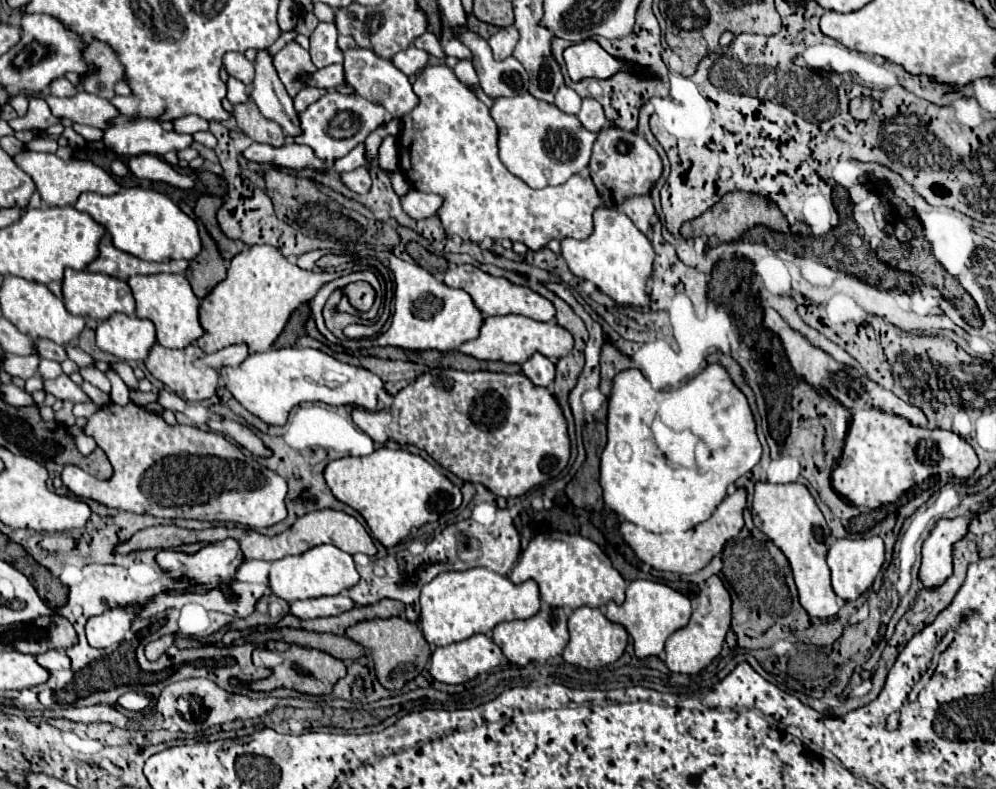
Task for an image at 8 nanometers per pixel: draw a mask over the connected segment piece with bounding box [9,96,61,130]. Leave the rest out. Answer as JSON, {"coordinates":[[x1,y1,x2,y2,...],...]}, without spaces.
{"coordinates":[[31,96,29,98,29,110,25,116,15,118,9,122,13,130,47,130,53,124,59,124,61,118,57,118,51,110,49,104,41,96]]}

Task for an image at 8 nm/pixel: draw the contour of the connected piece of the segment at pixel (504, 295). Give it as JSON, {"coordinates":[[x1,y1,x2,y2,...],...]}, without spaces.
{"coordinates":[[463,264,463,266,451,266,447,268,445,272,445,278,443,282,451,288,461,288,465,290,475,306,485,314,485,316,497,316,497,314,519,314,519,316,527,316,527,318,533,318,533,320,539,320,539,322,551,322,555,318,555,306,539,296,537,292,525,288,525,286,517,286,517,284,511,284,507,282,505,278,495,278,495,276,489,276,485,272,481,272,477,266,473,264]]}

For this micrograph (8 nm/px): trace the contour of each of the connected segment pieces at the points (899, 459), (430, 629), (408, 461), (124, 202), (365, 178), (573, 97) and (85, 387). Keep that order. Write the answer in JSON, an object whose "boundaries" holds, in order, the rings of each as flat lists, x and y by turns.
{"boundaries":[[[859,410,851,416,843,454,831,472,831,484,851,504,879,508,895,502,913,484,921,484,929,476,945,472,953,478,967,480,977,466,979,458,973,448,953,432,909,426,905,418,881,414,881,410]],[[487,568,443,572,421,588,421,630,429,644,447,646,473,634,489,634,499,622,531,618,539,612,539,586,533,580,513,584,507,576]],[[377,448,363,458,347,456,333,460,325,468,325,480,339,502,351,506,365,518,371,534,385,548,399,544,411,528,435,522,445,512,461,506,461,490,425,458,407,450]],[[137,186,111,196,83,192,73,204,73,208,89,214,95,222,99,222,107,230,107,234,111,234,115,248,147,262,165,262,181,258,191,260,201,250,195,220,183,214,167,196,155,190,145,190]],[[357,168,349,174,341,174,341,180,349,190,353,190,357,194,367,194,371,190,371,176,369,176,367,168]],[[563,86,557,96,555,96,555,106,565,112,565,114,579,114,581,110,581,98,577,92,573,92,571,88]],[[84,381,82,386,82,390,91,398,91,400,97,405,107,405,110,402,110,396,98,388,91,385,89,382]]]}

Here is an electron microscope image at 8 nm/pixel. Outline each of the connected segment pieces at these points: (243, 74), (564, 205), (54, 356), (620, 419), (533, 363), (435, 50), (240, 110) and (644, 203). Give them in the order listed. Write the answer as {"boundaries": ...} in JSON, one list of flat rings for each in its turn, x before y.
{"boundaries":[[[227,52,223,56,223,66,227,68,229,76,239,78,245,84,251,84,253,82,253,74,255,74,253,64,241,52]],[[445,64,425,66,417,74,413,90,419,96,419,104,401,118,403,132,397,136,399,168,415,190,433,192,443,198,439,220,449,234,477,244,485,238,509,238,511,242,523,242,529,250,537,252,551,240,583,240,593,232,593,212,601,206,601,198,587,172,571,176,565,184,533,190,503,166,499,160,499,130,489,108,453,74,451,68]],[[35,340,35,348,37,348,37,354,41,358,49,358,49,360,55,360,55,362,63,362,67,360,67,352,63,346,55,344,55,342,49,342,49,340]],[[709,364,687,384,661,392,651,390,639,370,617,374,609,396,607,438,599,480,603,502,627,522,649,532,689,530,705,522,723,500,727,486,761,458,747,400,719,364]],[[533,354,527,362,523,362,523,374,535,384,535,386,549,386,555,378,555,364,545,358,543,354]],[[425,32,423,36,419,36,419,38,413,42,413,46,415,46,415,48,421,48,421,50,425,50,425,52,431,52,431,54,437,56,437,58,443,58,441,42,439,42,439,38,437,38,435,34,431,34,431,32]],[[253,102,247,104,237,104,233,116,237,118,239,128,255,142,263,142,263,144,271,144,271,146,283,146,285,144,285,134,283,128,265,118,257,106,253,106]],[[649,196,645,198,629,198,629,202,623,202,621,210,633,220,633,224,643,232,649,234,651,230,651,216,655,214,653,202]]]}

